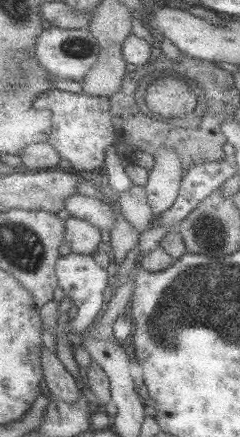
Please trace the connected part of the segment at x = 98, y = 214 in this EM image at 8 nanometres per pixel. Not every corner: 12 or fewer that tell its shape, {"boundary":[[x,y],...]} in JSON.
{"boundary":[[77,193],[66,198],[71,216],[110,232],[117,222],[103,199]]}

